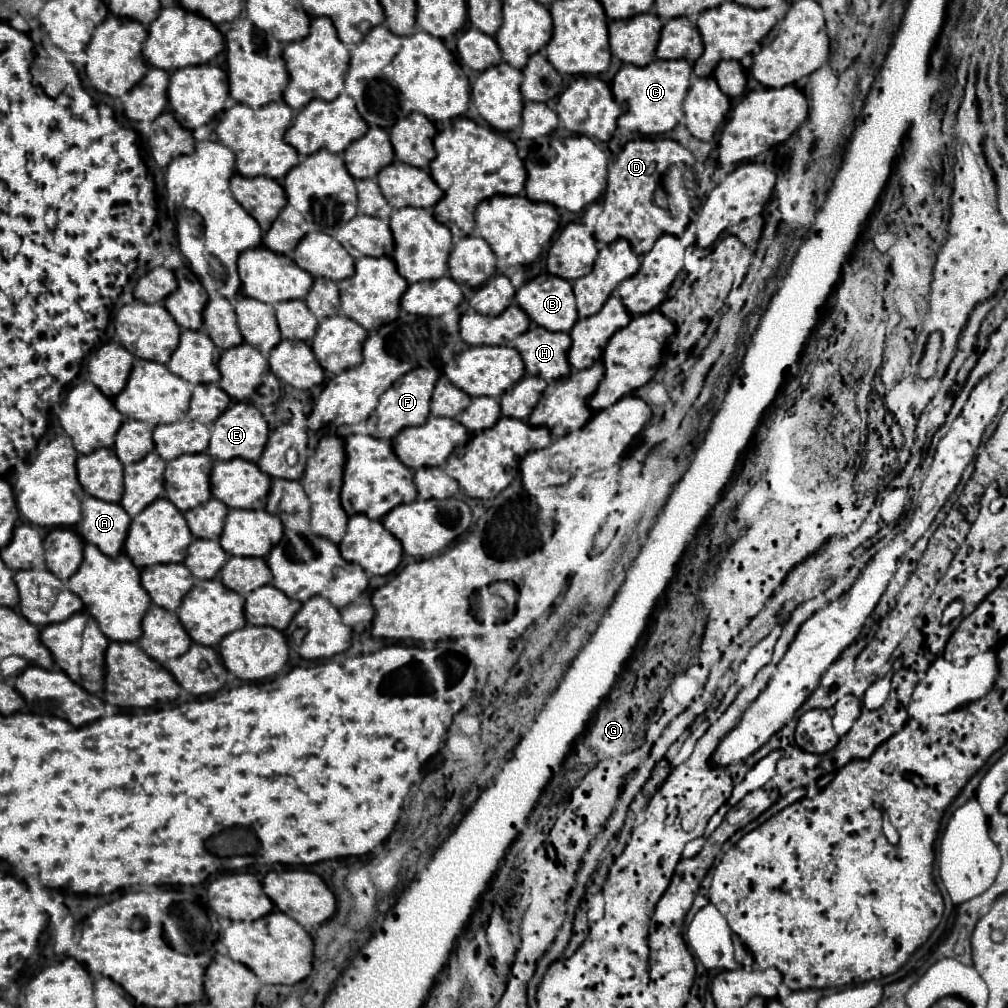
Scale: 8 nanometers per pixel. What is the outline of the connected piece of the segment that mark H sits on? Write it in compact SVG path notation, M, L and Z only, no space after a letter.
M531 324L529 330L513 338L511 344L519 350L525 372L531 376L555 380L565 376L569 370L565 356L571 346L571 338L567 332L549 332Z

